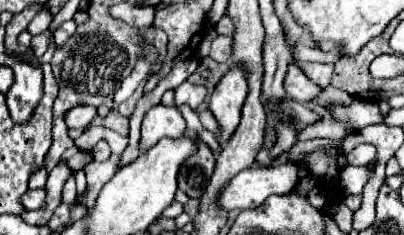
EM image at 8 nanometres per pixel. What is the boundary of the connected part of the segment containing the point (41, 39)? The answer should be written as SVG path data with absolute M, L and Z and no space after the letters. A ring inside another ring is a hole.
M47 29L44 34L40 34L38 38L32 38L32 50L36 58L42 58L48 48L48 38L50 38L50 30Z

